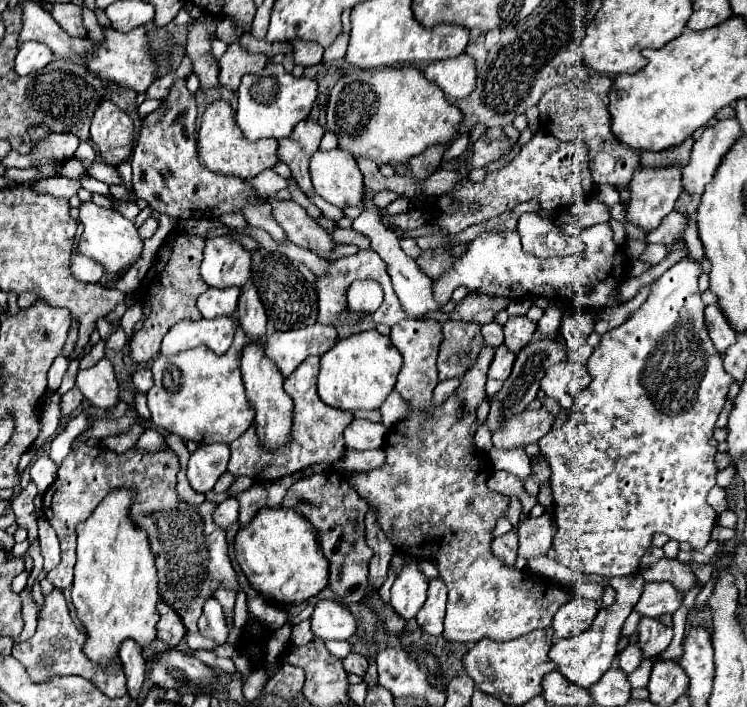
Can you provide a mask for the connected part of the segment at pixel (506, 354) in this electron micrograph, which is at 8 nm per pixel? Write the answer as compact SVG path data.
M498 346L496 354L494 354L494 360L490 364L490 370L488 370L488 378L506 380L512 372L512 364L514 364L514 354L508 348Z

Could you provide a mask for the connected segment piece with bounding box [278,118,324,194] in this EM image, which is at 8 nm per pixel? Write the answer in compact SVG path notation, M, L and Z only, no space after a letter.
M306 118L294 126L292 136L278 140L280 144L278 158L290 166L294 180L306 194L314 192L310 182L310 172L308 172L308 160L318 150L322 134L324 134L324 128L318 122Z

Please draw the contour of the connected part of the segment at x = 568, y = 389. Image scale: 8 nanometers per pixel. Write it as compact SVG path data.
M560 362L548 370L542 380L542 390L548 398L560 402L562 408L570 410L578 392L588 388L592 376L588 374L586 366L580 362Z

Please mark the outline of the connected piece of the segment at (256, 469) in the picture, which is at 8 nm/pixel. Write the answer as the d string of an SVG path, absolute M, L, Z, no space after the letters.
M318 356L306 358L284 382L284 390L294 400L294 416L292 416L292 430L290 430L292 440L286 446L280 446L276 450L266 450L266 446L262 446L258 440L256 426L250 426L238 440L230 444L230 452L232 452L228 462L230 474L250 476L256 482L278 480L282 476L304 470L312 464L334 464L344 456L346 446L344 446L342 432L354 420L354 416L352 412L330 408L320 400L320 396L316 394L316 376L320 370L318 364L320 364Z

